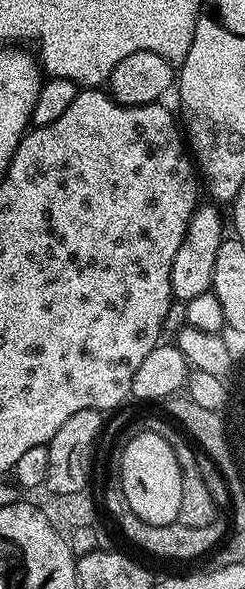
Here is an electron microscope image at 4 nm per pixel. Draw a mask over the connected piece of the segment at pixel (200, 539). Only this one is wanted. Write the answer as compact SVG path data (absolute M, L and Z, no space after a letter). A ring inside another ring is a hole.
M111 475L107 481L107 486L103 489L103 501L101 497L101 505L107 508L107 513L113 520L119 524L119 529L136 545L139 549L144 549L151 557L160 557L163 561L195 561L198 557L203 557L219 540L223 537L222 520L216 519L209 527L185 527L180 525L178 521L169 523L168 525L154 525L153 523L145 523L145 519L141 519L141 515L137 515L137 511L133 511L133 507L129 507L129 499L125 499L125 491L121 487L121 479L118 475Z

